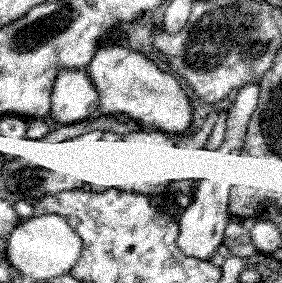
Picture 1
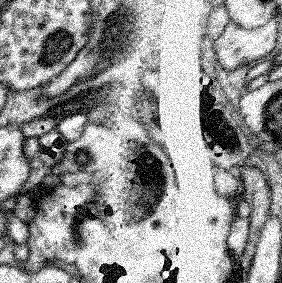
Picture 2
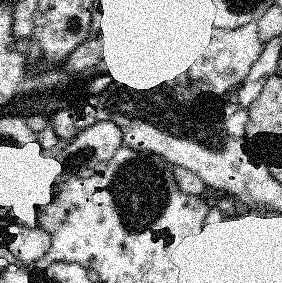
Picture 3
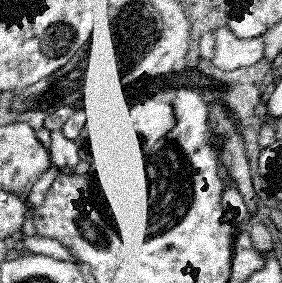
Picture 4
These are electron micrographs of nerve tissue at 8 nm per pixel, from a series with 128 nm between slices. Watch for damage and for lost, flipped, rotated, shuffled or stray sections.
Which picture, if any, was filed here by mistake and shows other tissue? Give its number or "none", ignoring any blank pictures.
none

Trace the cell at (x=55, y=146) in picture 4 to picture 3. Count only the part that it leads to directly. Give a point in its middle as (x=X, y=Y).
(x=65, y=128)

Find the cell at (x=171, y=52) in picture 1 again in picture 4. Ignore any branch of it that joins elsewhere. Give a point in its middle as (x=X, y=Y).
(x=232, y=54)

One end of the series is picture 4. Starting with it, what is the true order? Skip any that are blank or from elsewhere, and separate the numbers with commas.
4, 2, 3, 1

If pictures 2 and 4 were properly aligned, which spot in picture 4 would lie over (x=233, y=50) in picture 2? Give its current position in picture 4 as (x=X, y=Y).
(x=229, y=59)

